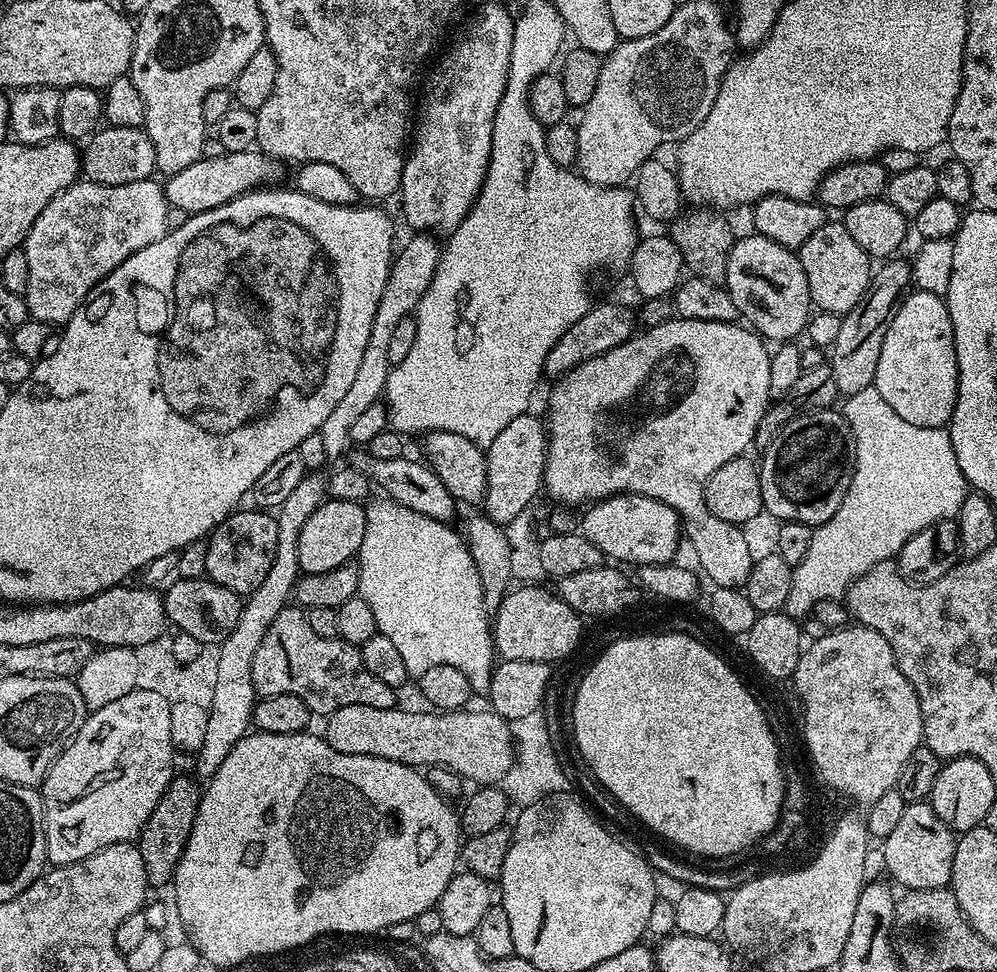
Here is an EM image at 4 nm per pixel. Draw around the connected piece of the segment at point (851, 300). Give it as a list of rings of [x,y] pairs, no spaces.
[[[843,222],[822,225],[813,236],[798,249],[802,270],[806,274],[809,301],[821,312],[843,314],[854,310],[867,294],[874,280],[874,264],[862,246],[854,242],[850,230]]]

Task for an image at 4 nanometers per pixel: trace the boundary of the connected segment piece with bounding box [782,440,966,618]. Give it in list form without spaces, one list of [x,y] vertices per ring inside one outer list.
[[[859,440],[856,444],[856,469],[852,471],[850,490],[846,490],[846,498],[842,502],[842,506],[838,506],[838,514],[834,514],[834,518],[830,518],[830,522],[815,525],[810,538],[810,551],[806,554],[806,558],[802,558],[802,562],[798,562],[798,566],[792,569],[790,594],[786,597],[782,611],[788,616],[803,618],[802,616],[807,617],[811,613],[814,606],[818,606],[818,602],[844,600],[847,597],[848,588],[853,582],[862,578],[862,574],[866,574],[866,570],[899,556],[902,546],[907,540],[914,538],[914,534],[918,534],[918,530],[926,530],[926,526],[939,520],[951,520],[956,517],[960,513],[965,495],[966,481],[958,466],[958,458],[954,454],[952,440]]]

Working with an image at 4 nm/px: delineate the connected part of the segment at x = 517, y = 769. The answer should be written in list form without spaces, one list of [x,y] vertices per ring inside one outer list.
[[[541,708],[526,714],[525,717],[512,720],[509,728],[516,743],[514,761],[502,781],[509,803],[516,808],[525,808],[546,796],[567,793],[571,789],[569,786],[572,782],[557,760],[556,752],[550,742],[549,726],[546,724],[544,710]]]

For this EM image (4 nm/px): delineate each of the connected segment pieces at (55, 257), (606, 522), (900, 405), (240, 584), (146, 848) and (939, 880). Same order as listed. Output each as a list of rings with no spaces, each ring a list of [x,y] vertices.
[[[81,179],[60,192],[38,214],[23,242],[30,266],[30,286],[24,299],[31,319],[53,326],[68,323],[74,310],[126,258],[158,242],[169,231],[170,205],[155,179],[106,186]]]
[[[625,492],[623,496],[608,496],[605,500],[595,501],[583,512],[579,531],[594,542],[594,546],[598,546],[601,557],[608,559],[609,556],[612,559],[609,561],[635,566],[670,564],[677,559],[680,536],[682,540],[682,521],[675,510],[666,506],[666,502]]]
[[[919,290],[913,291],[900,304],[900,308],[894,314],[894,322],[890,322],[890,330],[886,330],[886,338],[882,338],[882,354],[878,354],[878,370],[874,385],[878,394],[882,394],[882,398],[886,398],[894,414],[906,418],[910,426],[942,428],[951,421],[954,414],[959,381],[954,326],[950,322],[945,297]]]
[[[237,510],[227,516],[207,537],[208,549],[204,552],[204,568],[208,579],[246,598],[258,586],[262,586],[270,562],[274,562],[274,550],[278,550],[278,526],[276,517],[268,510]]]
[[[173,775],[162,798],[158,798],[158,806],[154,806],[154,814],[150,814],[150,818],[140,831],[138,847],[142,854],[142,866],[146,866],[146,878],[149,885],[171,885],[176,863],[182,858],[182,850],[190,838],[190,830],[194,826],[194,818],[198,814],[202,788],[191,775],[189,776]]]
[[[931,803],[909,804],[906,810],[902,810],[897,828],[882,842],[884,864],[893,876],[891,879],[897,885],[901,884],[901,889],[946,888],[952,882],[956,841],[957,837],[948,824],[934,814]]]

